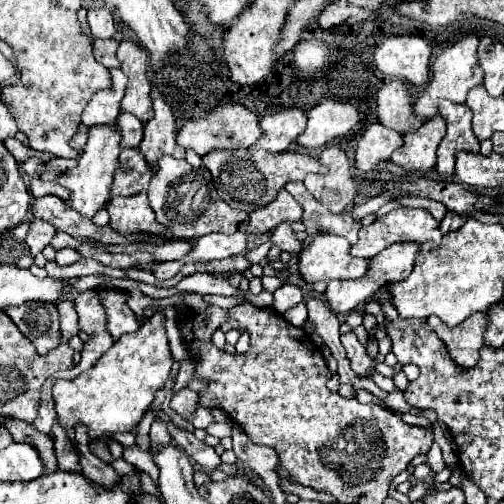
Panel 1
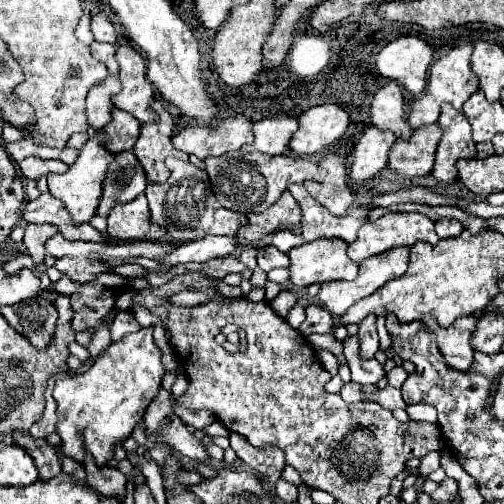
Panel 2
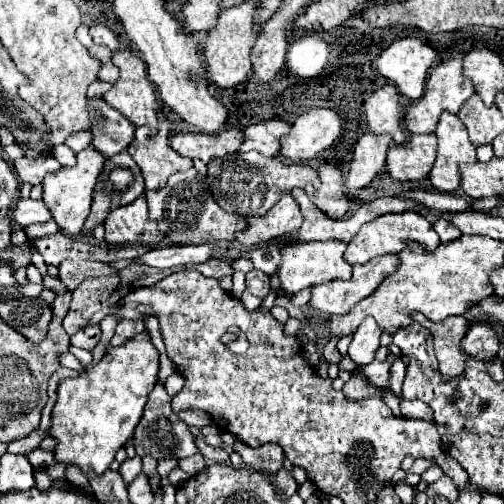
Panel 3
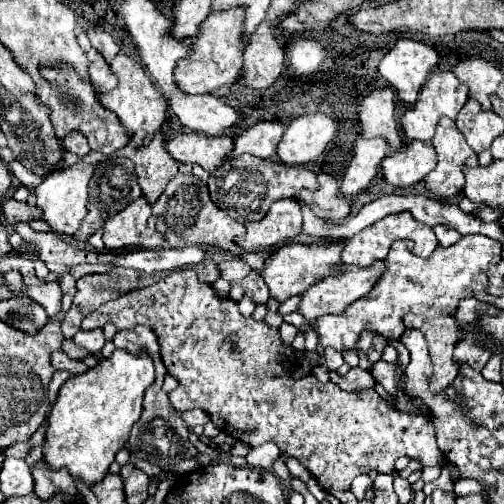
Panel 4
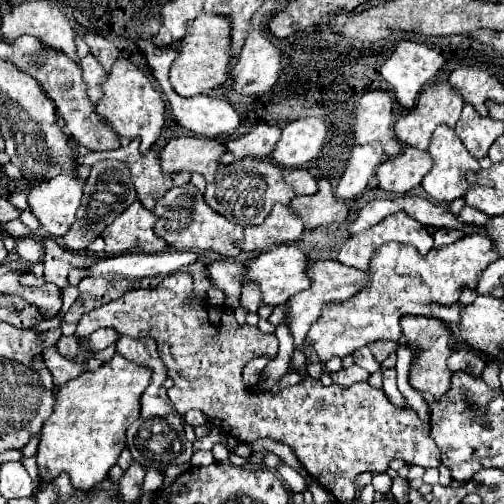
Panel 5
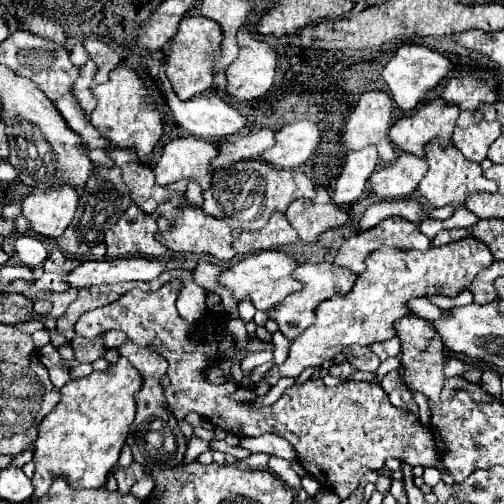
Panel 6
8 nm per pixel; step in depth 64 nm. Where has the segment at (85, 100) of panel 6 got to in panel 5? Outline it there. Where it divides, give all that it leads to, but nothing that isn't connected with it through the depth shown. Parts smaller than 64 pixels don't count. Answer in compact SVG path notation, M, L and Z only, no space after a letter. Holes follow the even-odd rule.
M88 54L82 62L80 62L80 68L82 68L82 80L84 84L88 86L86 94L88 94L88 100L96 106L98 100L100 100L100 88L102 88L102 78L106 76L104 68L98 64L98 60Z

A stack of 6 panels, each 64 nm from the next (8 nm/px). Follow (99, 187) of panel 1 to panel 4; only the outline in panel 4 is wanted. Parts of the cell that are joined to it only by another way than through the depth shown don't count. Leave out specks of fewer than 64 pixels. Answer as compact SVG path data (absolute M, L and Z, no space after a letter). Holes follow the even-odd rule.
M78 162L70 168L64 170L54 170L52 174L48 174L44 178L44 182L40 186L34 188L34 196L36 196L36 206L42 210L42 220L48 222L52 232L58 234L66 234L72 236L72 232L76 232L76 228L80 228L80 222L84 218L86 210L86 202L88 202L88 180L92 178L92 164L84 164Z

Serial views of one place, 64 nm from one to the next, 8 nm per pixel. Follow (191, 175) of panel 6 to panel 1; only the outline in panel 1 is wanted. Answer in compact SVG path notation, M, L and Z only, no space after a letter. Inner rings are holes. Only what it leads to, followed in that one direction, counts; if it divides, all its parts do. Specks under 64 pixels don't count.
M226 102L214 110L208 110L202 120L188 120L180 128L176 136L176 144L180 144L180 148L184 150L194 150L198 156L206 156L208 152L216 152L216 150L250 148L258 138L260 138L260 126L258 126L256 114L248 112L240 104Z

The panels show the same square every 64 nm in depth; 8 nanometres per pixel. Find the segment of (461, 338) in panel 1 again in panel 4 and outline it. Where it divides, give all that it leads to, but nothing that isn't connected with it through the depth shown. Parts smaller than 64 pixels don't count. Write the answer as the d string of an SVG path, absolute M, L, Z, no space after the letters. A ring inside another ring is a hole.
M406 314L402 318L406 328L420 330L428 342L428 352L432 360L432 378L430 378L430 390L442 392L452 384L456 378L460 366L452 364L452 352L460 336L458 322L452 316L440 316L440 318L424 318L416 314Z

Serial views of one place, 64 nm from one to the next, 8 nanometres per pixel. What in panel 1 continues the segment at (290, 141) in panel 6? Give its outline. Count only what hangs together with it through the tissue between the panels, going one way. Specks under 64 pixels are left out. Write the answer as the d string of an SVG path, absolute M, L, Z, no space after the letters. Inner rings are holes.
M324 100L312 110L308 110L306 130L296 138L302 148L318 148L334 138L346 136L352 126L360 120L358 110L350 102Z

